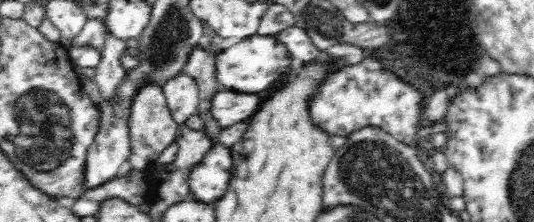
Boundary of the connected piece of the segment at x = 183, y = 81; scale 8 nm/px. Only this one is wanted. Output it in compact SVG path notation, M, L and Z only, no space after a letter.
M181 71L175 77L167 79L163 88L173 120L177 124L183 124L191 116L198 114L200 93L194 77Z

